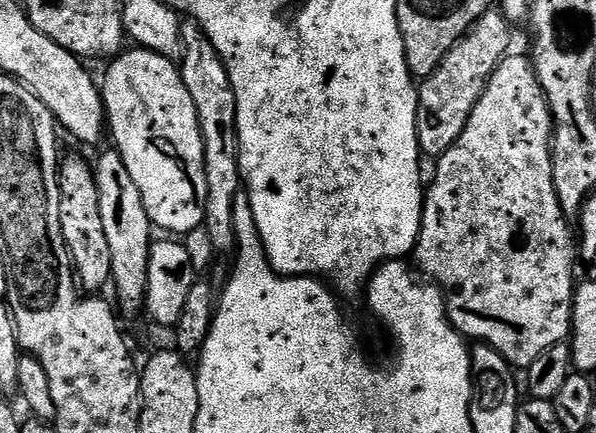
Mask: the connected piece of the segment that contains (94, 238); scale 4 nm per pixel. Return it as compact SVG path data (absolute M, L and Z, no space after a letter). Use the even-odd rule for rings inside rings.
M68 154L59 159L58 177L56 179L60 195L58 196L58 224L62 228L62 240L66 240L68 254L72 258L74 277L84 292L100 292L112 281L112 265L110 264L110 243L106 241L106 231L102 225L102 212L98 208L98 184L96 172L91 161L88 162L80 154Z

